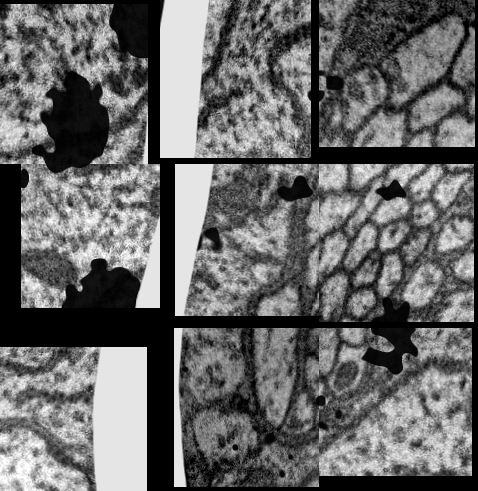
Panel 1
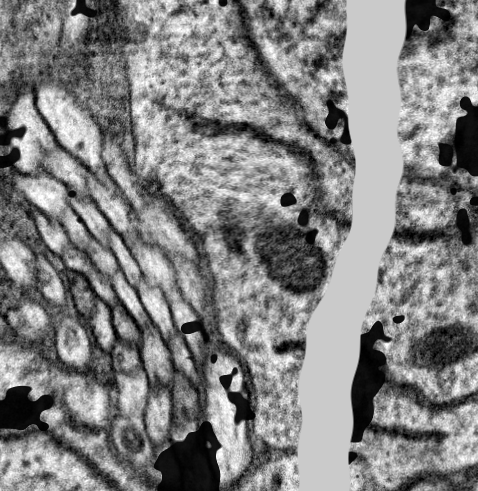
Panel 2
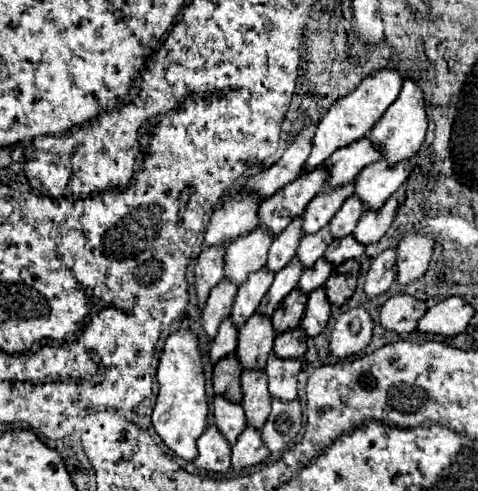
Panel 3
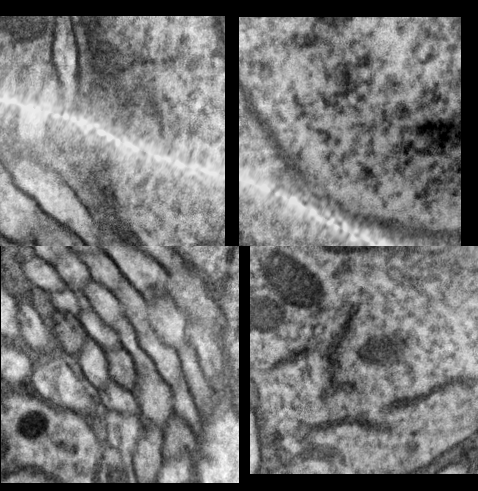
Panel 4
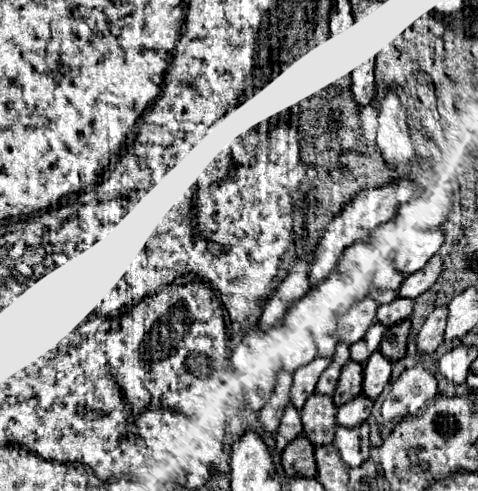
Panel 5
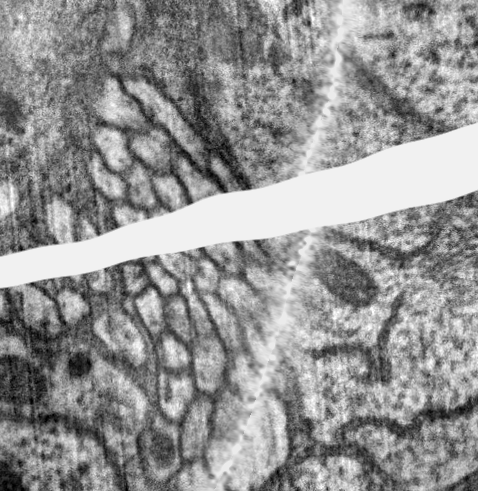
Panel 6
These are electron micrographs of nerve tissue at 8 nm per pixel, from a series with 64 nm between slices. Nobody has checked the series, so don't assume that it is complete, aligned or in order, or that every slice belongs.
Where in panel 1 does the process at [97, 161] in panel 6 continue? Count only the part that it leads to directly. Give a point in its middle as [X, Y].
[446, 192]

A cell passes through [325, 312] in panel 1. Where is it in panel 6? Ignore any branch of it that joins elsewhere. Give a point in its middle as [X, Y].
[209, 362]

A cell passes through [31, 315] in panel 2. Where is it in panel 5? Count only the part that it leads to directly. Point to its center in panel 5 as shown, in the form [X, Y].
[456, 364]

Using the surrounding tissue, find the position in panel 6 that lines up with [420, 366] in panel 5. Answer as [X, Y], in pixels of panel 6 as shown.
[104, 302]

